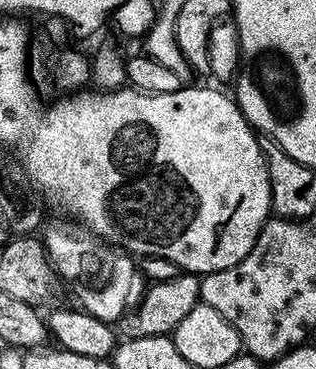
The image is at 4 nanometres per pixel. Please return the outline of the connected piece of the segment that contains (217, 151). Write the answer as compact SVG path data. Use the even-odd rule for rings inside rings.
M184 86L177 89L176 92L169 94L153 94L152 92L138 92L135 96L119 96L115 93L115 100L99 100L99 104L107 104L107 108L87 108L87 116L91 116L91 120L83 120L83 124L87 124L87 140L79 140L79 144L75 144L75 148L63 148L63 204L67 204L67 208L75 208L76 221L84 224L86 231L94 237L98 237L100 241L110 242L112 245L118 246L120 249L126 250L128 253L139 256L160 256L163 260L168 260L171 264L176 264L176 269L182 270L187 274L206 274L208 272L220 272L226 268L233 267L237 262L241 262L241 258L245 258L245 254L249 254L249 250L253 249L254 243L257 242L259 232L264 224L272 215L271 211L271 187L269 186L269 174L267 173L267 163L263 157L263 151L259 148L259 136L254 128L247 123L243 117L243 111L235 103L230 95L227 96L223 92L218 92L215 88L190 88Z

